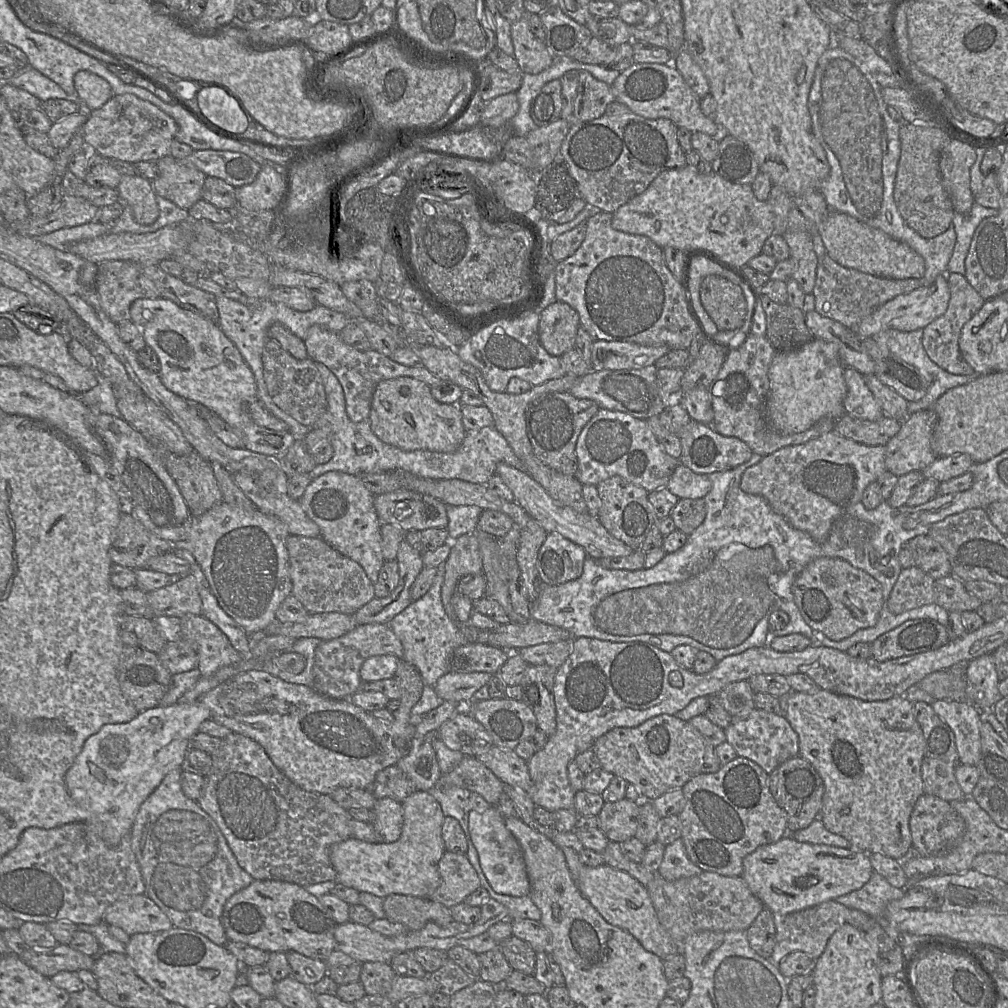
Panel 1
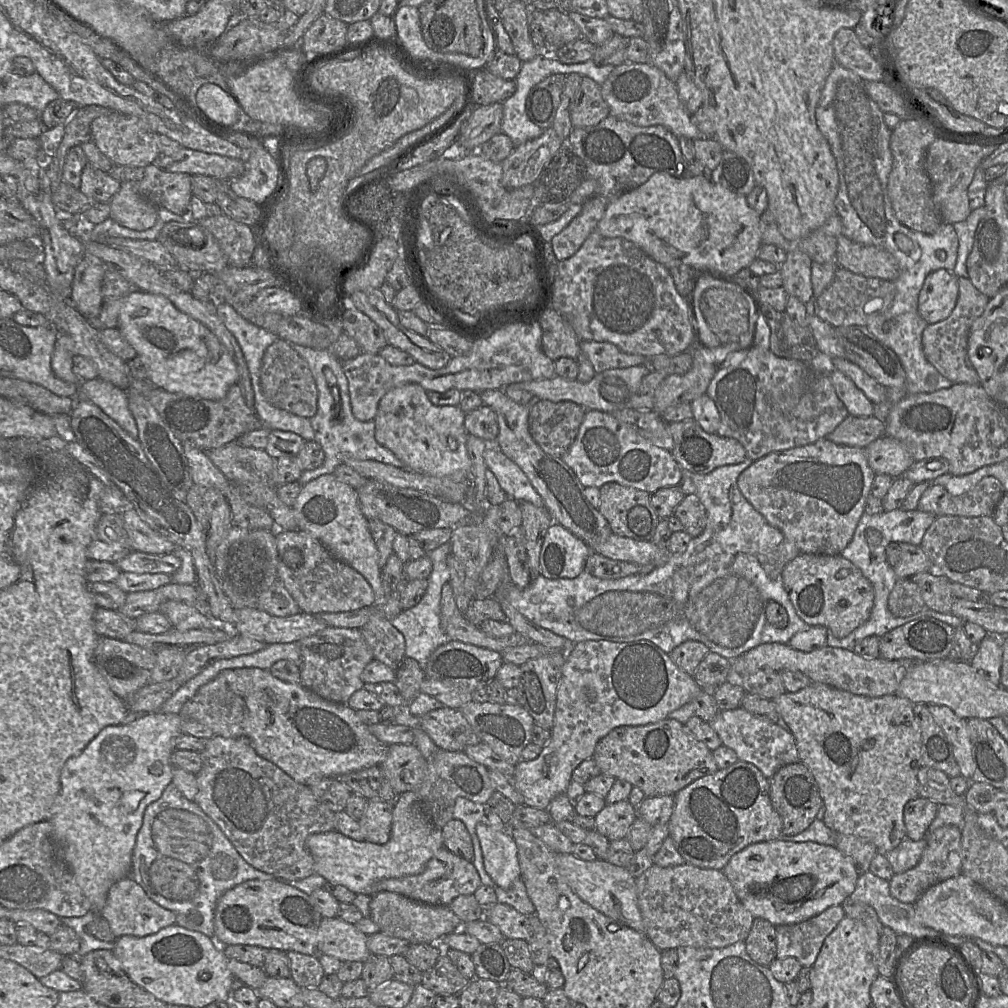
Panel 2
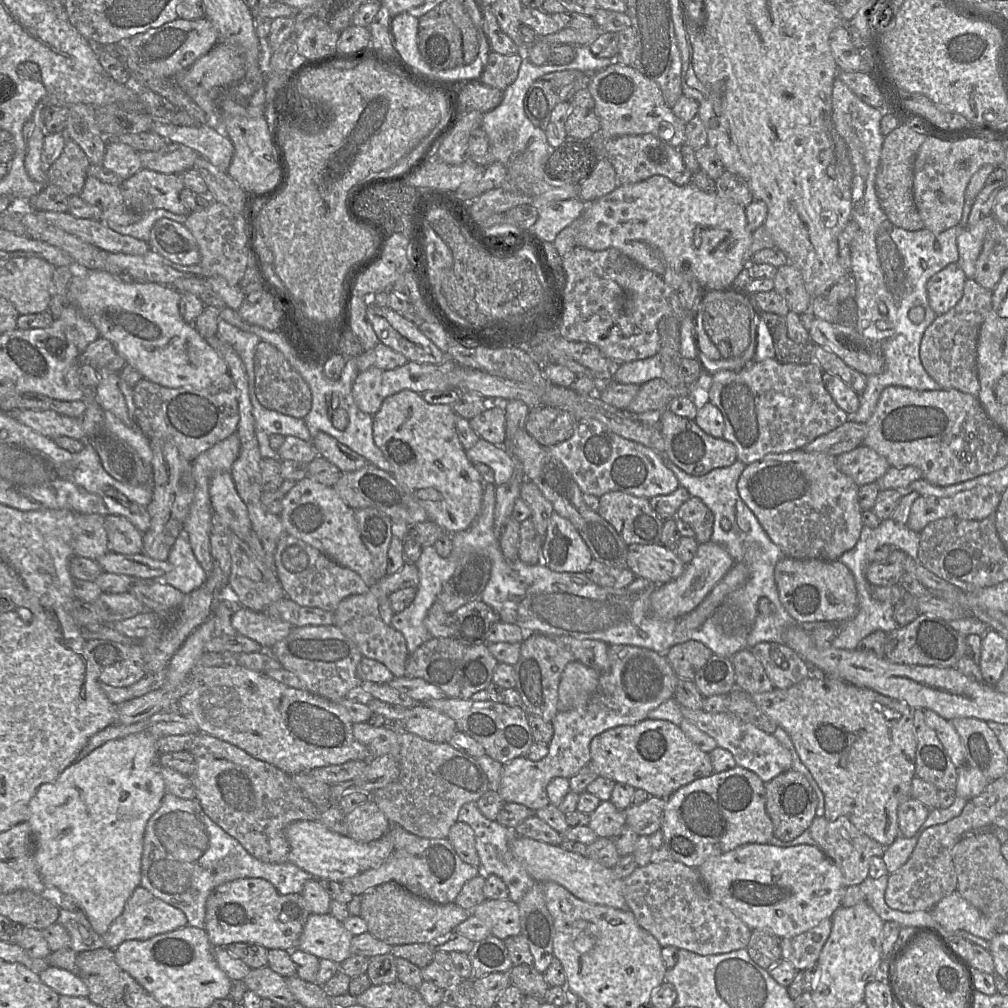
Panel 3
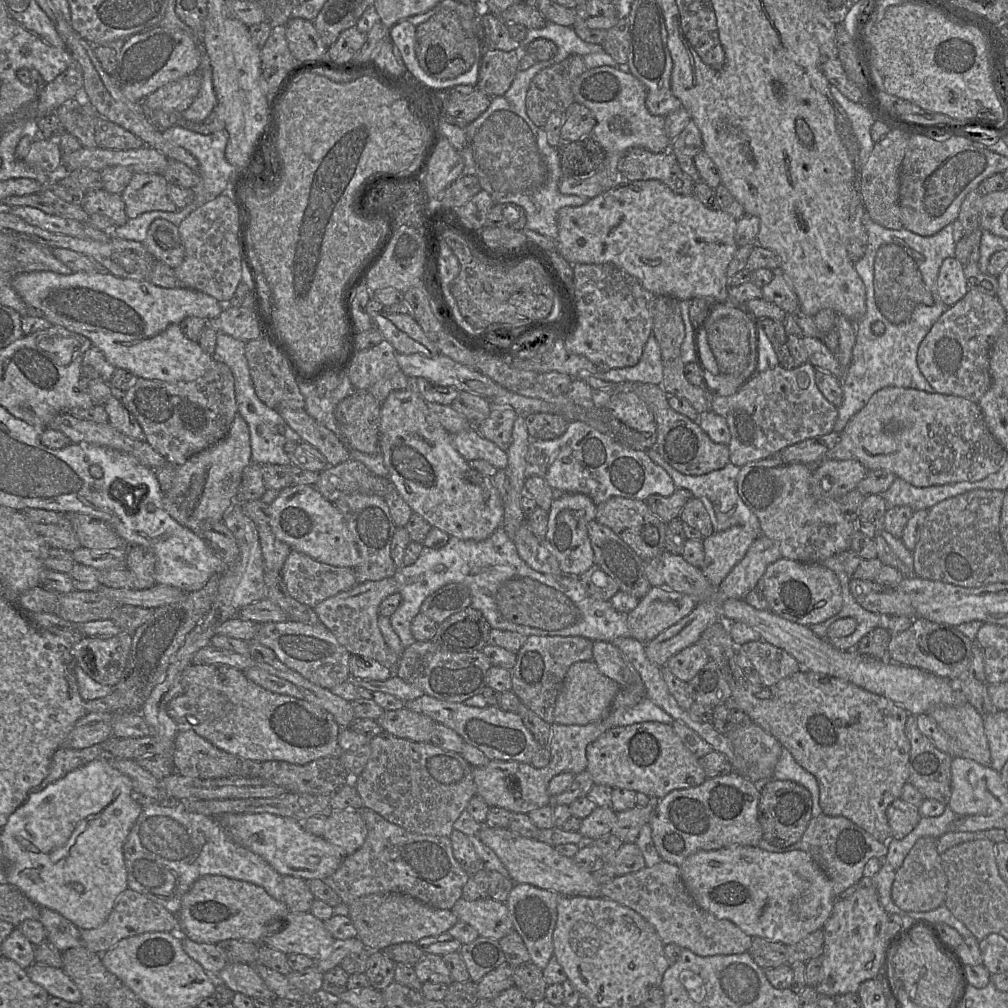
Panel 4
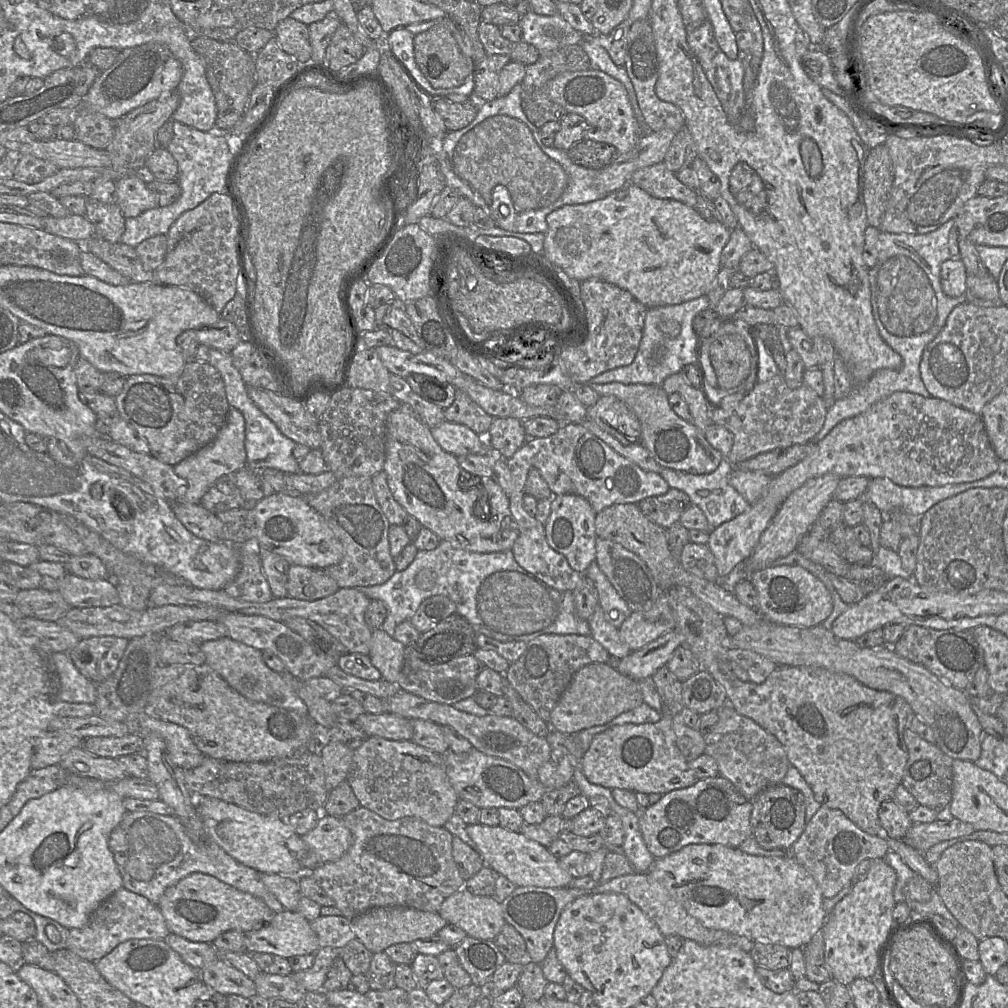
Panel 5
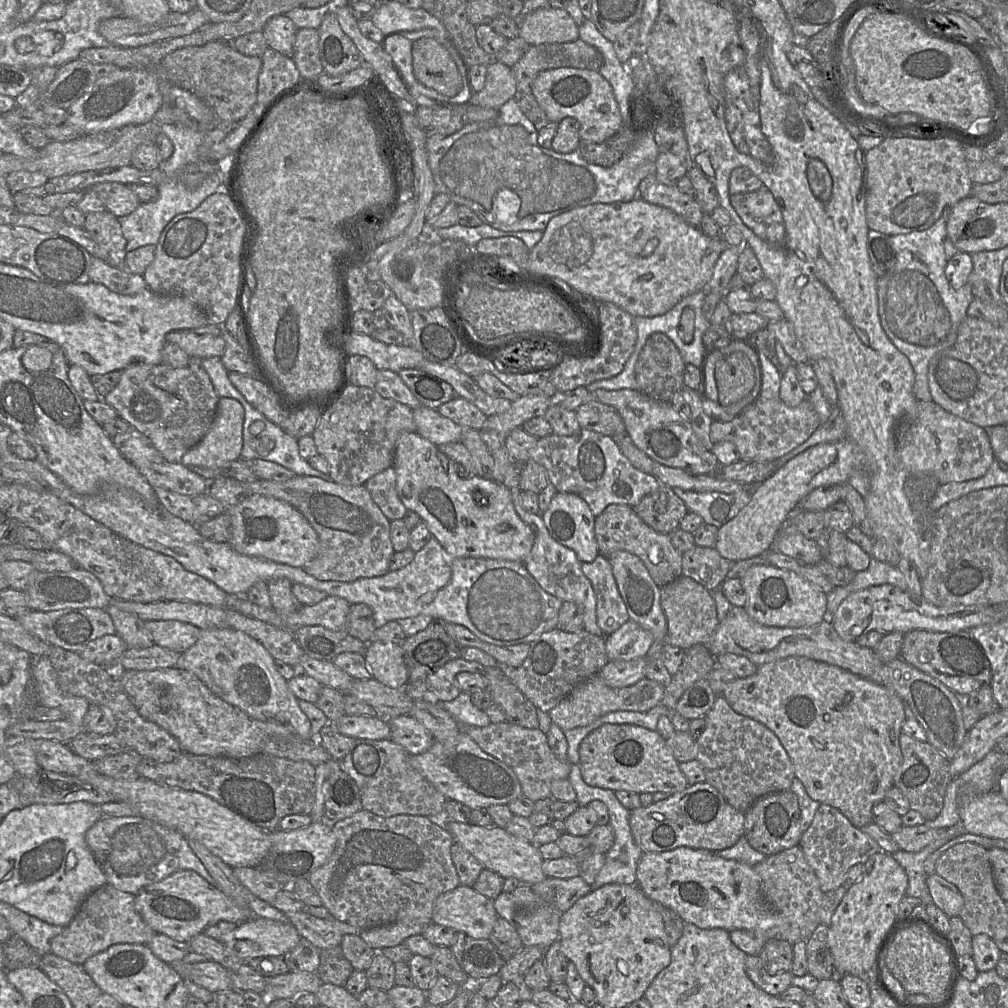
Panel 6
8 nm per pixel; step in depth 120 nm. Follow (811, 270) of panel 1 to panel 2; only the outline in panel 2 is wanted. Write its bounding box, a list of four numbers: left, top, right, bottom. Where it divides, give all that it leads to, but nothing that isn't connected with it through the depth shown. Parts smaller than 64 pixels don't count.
[778,251,813,304]

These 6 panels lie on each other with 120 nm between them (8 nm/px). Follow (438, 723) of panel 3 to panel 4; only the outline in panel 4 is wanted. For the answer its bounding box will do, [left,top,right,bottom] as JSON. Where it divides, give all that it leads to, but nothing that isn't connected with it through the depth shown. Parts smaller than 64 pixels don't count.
[375,707,436,742]

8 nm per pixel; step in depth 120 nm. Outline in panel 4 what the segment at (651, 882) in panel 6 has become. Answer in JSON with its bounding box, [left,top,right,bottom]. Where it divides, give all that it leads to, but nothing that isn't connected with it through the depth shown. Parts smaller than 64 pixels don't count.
[678,845,837,945]

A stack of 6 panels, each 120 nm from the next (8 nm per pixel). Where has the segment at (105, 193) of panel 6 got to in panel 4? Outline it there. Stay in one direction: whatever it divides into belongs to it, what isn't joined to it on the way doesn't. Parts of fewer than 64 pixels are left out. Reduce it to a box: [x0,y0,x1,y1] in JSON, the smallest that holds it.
[121,173,176,219]

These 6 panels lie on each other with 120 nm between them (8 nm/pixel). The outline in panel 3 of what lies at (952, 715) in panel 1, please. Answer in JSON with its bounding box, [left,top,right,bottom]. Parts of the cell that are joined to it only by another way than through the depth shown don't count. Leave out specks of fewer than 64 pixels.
[924,709,967,768]

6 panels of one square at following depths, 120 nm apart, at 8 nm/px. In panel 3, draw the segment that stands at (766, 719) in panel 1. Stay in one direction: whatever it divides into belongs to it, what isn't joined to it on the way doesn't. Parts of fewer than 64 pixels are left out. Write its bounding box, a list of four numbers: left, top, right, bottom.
[680,705,792,784]

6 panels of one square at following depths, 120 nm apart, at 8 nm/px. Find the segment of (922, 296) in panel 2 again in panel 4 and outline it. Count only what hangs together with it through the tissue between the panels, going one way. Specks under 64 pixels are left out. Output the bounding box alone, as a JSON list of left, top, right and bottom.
[936,257,968,307]

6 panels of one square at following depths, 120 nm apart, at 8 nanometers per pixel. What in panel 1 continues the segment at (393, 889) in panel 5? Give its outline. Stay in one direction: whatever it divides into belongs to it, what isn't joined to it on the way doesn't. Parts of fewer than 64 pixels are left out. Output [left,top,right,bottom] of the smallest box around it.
[429,851,480,906]

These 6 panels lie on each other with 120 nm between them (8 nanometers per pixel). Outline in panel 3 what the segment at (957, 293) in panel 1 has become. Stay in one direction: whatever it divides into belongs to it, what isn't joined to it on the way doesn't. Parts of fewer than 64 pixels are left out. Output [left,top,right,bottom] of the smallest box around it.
[920,279,993,397]

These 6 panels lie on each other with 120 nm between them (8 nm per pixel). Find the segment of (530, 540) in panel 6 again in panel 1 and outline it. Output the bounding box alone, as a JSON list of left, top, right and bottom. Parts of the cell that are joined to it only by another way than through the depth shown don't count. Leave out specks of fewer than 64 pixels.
[369,377,466,453]

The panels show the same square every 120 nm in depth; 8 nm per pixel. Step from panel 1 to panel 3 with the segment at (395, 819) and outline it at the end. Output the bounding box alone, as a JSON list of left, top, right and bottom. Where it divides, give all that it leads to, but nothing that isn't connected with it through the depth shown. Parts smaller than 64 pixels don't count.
[346,801,391,843]

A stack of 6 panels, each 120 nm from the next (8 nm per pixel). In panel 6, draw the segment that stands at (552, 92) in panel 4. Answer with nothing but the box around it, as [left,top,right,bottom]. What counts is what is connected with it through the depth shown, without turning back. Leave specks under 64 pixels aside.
[511,39,604,131]

